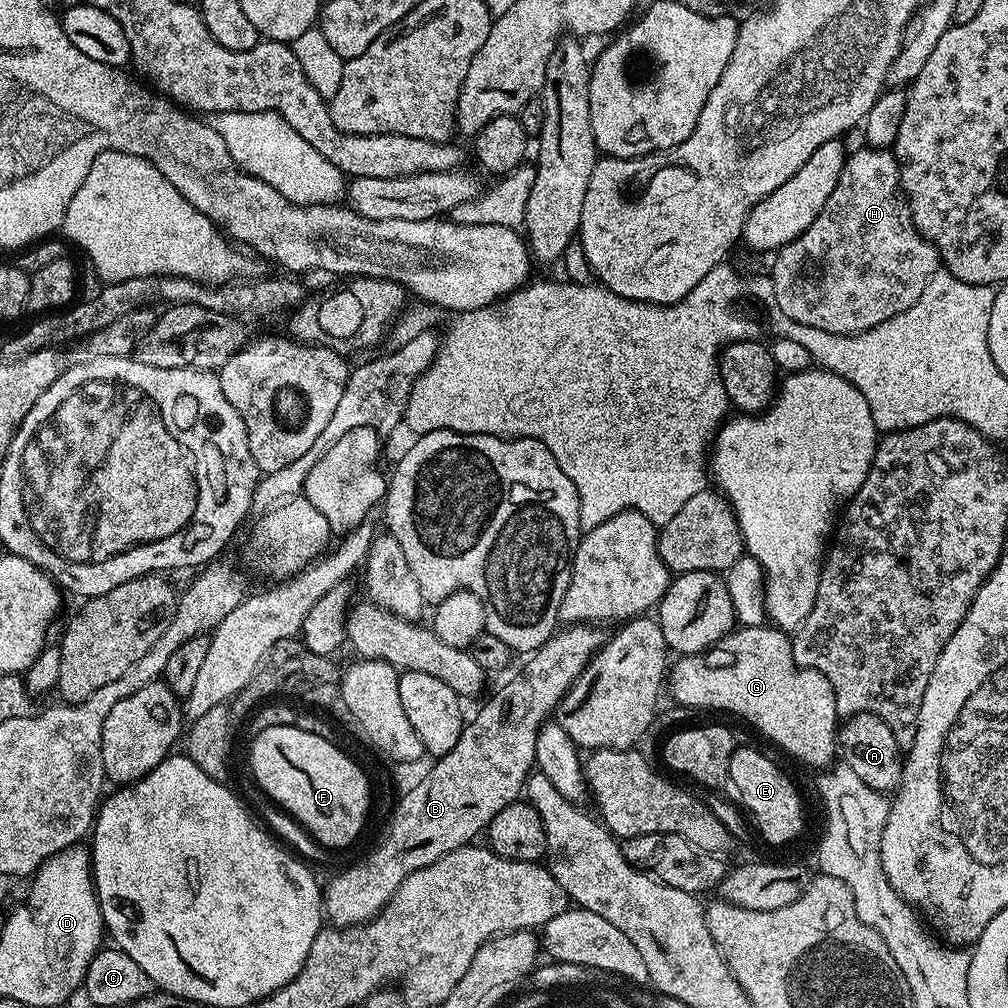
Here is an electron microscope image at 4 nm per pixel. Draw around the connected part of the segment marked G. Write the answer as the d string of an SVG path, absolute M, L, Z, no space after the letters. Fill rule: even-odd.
M775 626L759 628L737 627L712 645L707 652L680 656L666 676L666 692L684 708L717 708L733 712L748 724L753 724L768 740L773 740L784 752L789 752L804 764L824 770L838 756L838 713L834 690L826 674L813 668L800 668L792 657L791 639Z

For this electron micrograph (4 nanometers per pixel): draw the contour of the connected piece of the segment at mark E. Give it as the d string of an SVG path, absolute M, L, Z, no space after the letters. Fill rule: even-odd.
M737 746L732 752L728 773L731 791L736 791L735 799L746 813L756 836L760 835L768 844L788 844L799 838L804 828L804 804L800 801L800 792L766 753Z

